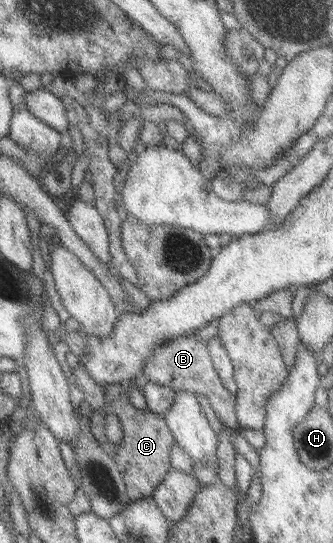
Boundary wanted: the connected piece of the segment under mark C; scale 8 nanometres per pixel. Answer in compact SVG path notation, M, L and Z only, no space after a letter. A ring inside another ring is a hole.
M111 384L106 388L106 400L100 410L91 412L89 417L89 431L91 437L97 441L99 449L109 453L115 461L126 486L126 493L131 502L145 500L154 494L165 475L170 471L170 450L174 446L174 439L167 428L163 414L154 414L137 409L129 402L129 393L122 384ZM116 415L121 421L123 440L121 444L112 445L105 434L105 416Z

